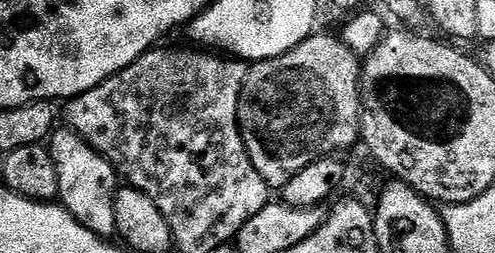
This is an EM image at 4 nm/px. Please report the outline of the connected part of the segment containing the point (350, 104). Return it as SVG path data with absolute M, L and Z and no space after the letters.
M314 33L295 49L274 59L258 59L252 64L245 78L239 97L237 124L243 137L243 145L251 157L251 165L268 183L270 188L284 188L295 173L307 169L320 159L336 156L337 151L358 146L361 137L361 68L362 60L347 49L345 42L336 34Z

